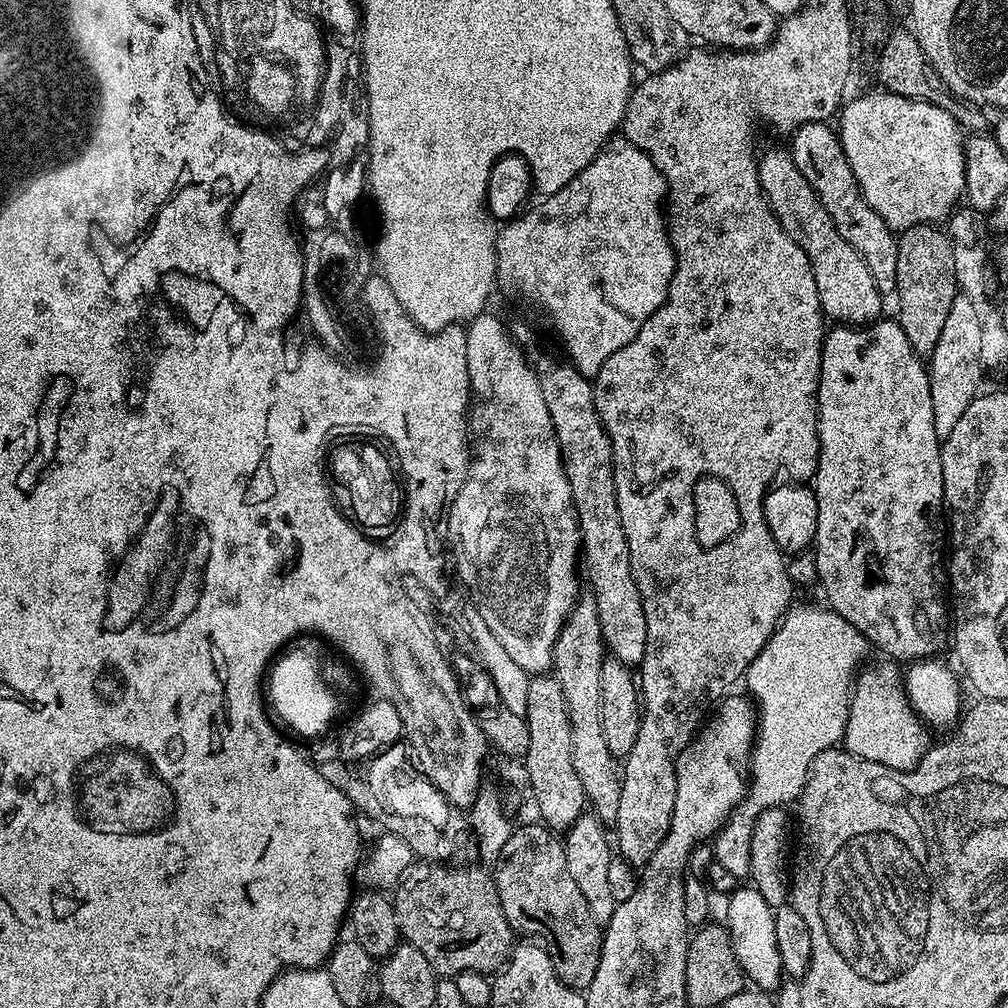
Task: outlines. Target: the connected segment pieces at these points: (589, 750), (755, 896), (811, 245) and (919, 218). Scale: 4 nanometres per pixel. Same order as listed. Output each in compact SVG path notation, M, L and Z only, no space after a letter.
M591 594L581 595L558 634L552 648L552 662L556 681L562 686L566 698L574 771L582 782L584 799L591 811L608 822L618 814L618 801L622 799L622 764L614 754L610 754L610 746L606 746L602 731L601 671L605 655L598 606Z
M753 886L737 887L736 891L727 899L725 927L734 946L735 957L742 966L745 977L759 991L774 992L780 982L784 980L781 970L781 959L775 941L774 909L768 905L762 894Z
M787 147L772 148L769 152L761 151L758 156L758 167L760 185L767 199L768 207L776 215L778 222L786 230L786 234L790 238L794 238L796 245L806 254L806 258L810 262L810 270L814 270L814 286L818 286L820 311L824 313L825 317L832 319L833 316L836 322L844 326L867 326L881 319L883 312L880 311L884 308L885 297L878 290L878 286L874 286L874 277L866 267L866 262L862 262L862 258L858 258L858 250L854 250L854 246L850 246L850 242L846 242L846 238L842 238L842 234L838 234L830 214L826 214L826 206L822 204L814 190L814 186L810 186L810 182L806 182L806 177L802 174L802 170L798 170L798 166L794 166L791 151Z
M885 90L878 92L877 96L868 92L857 100L849 99L838 113L838 135L842 150L846 150L850 170L854 170L854 178L858 178L866 202L889 228L903 230L919 224L939 225L947 221L965 195L966 166L961 125L946 109L930 101L911 100Z

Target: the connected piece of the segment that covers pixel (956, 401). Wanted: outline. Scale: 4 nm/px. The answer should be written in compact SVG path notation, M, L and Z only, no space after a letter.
M958 292L950 306L949 317L942 326L941 337L932 355L928 358L931 382L931 405L933 407L934 432L943 441L954 430L955 423L962 418L977 394L982 378L981 327L970 298Z

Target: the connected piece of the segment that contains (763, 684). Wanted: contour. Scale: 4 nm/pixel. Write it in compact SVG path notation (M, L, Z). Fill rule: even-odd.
M799 604L788 609L746 673L747 691L758 709L758 727L750 757L750 783L744 800L714 837L715 863L730 870L737 878L749 875L748 852L751 850L751 834L756 819L768 808L784 808L791 800L792 803L799 801L800 791L808 781L814 758L818 758L822 750L835 748L843 741L848 707L852 701L852 685L865 663L864 655L870 651L866 637L857 628L850 626L846 618L833 612L831 607Z

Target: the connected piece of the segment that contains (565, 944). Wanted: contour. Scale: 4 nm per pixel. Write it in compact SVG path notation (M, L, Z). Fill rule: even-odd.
M535 823L524 824L521 828L520 825L513 827L510 838L506 846L502 846L502 854L495 865L494 879L498 898L502 902L502 914L506 914L506 922L513 933L525 932L528 935L525 937L539 942L548 951L549 958L554 962L556 977L562 983L577 990L586 990L590 982L594 982L594 974L598 970L602 925L594 922L594 914L590 914L590 906L586 906L586 898L582 898L574 878L570 878L561 837L543 823Z

